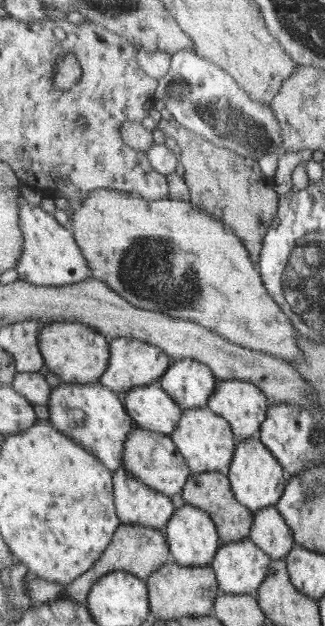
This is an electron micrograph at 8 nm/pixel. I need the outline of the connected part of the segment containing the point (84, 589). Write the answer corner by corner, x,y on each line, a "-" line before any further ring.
124,523
119,526
111,545
108,546
102,557
96,562
96,565
91,570
88,570
88,573
84,573
84,575
68,585
68,596
87,604
88,594
91,593
92,586
106,574
126,571
147,580
151,574
156,573
171,561
171,547
168,546
167,535
163,530

